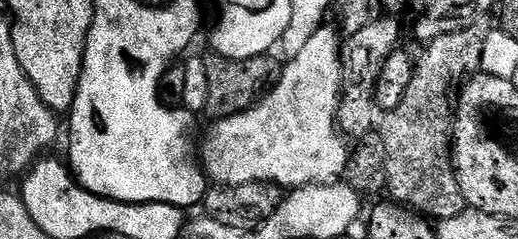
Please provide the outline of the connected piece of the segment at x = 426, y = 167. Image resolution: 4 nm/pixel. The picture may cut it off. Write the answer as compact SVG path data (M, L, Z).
M466 28L464 31L433 37L427 43L428 48L415 61L411 84L407 87L403 99L396 109L385 113L378 124L378 135L384 145L387 195L395 203L403 204L411 211L426 215L432 220L452 218L468 206L456 181L453 164L454 102L452 97L456 86L461 85L481 69L484 36L480 34L474 36L474 34L476 34L474 28Z

